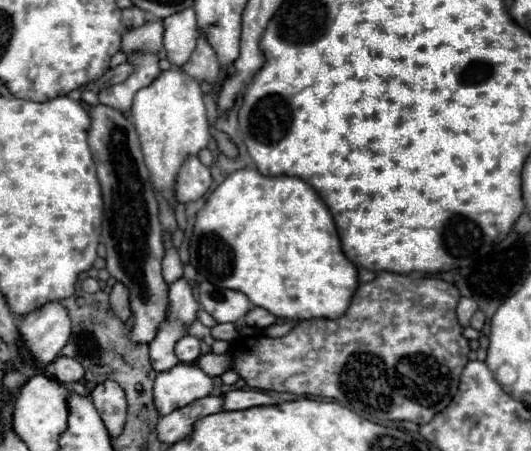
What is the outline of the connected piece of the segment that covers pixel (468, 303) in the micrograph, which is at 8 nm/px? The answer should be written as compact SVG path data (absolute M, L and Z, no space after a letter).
M461 298L457 304L457 320L461 326L469 326L473 312L477 310L477 302L473 298Z

